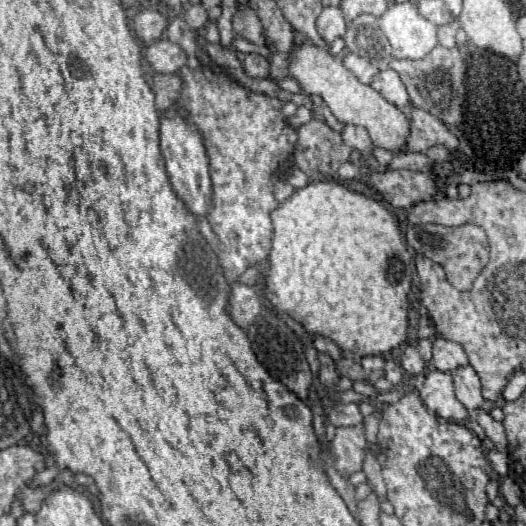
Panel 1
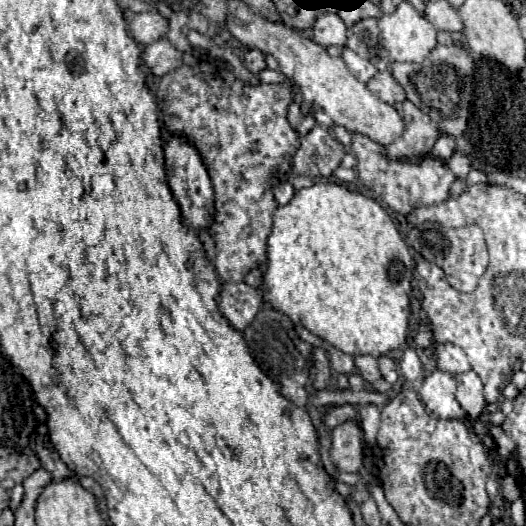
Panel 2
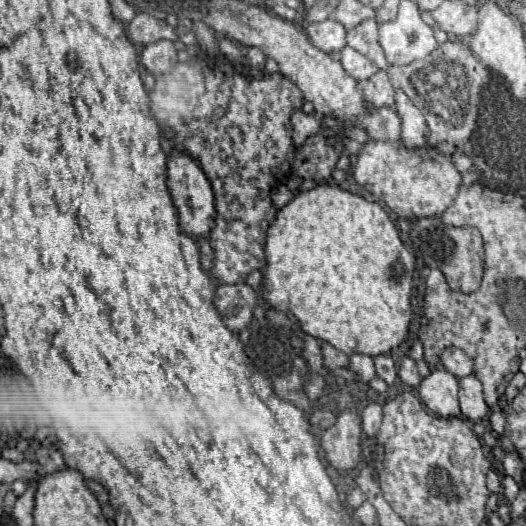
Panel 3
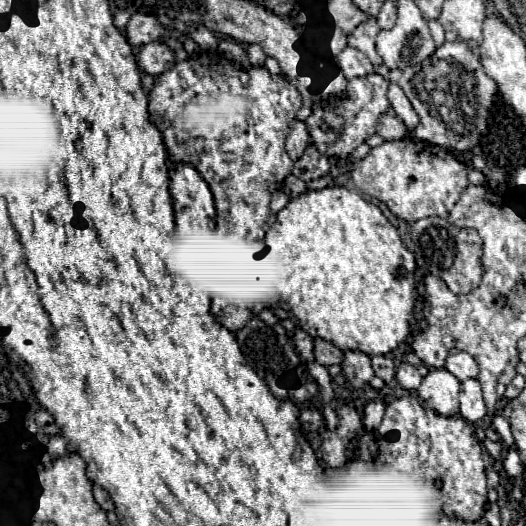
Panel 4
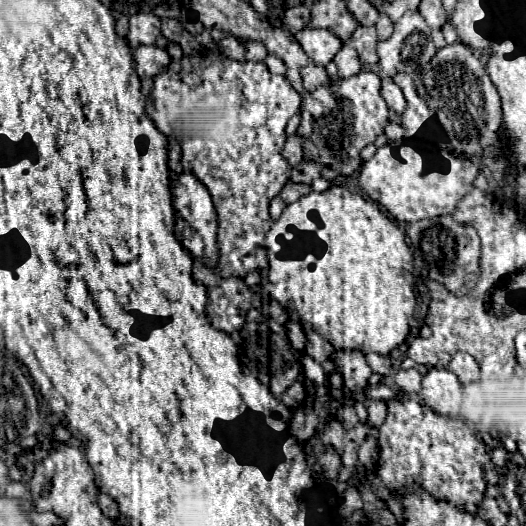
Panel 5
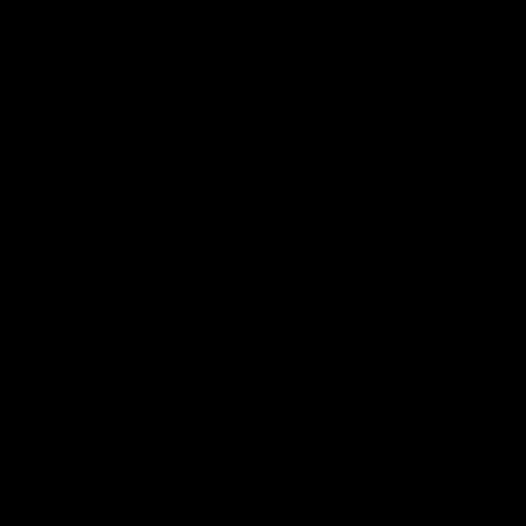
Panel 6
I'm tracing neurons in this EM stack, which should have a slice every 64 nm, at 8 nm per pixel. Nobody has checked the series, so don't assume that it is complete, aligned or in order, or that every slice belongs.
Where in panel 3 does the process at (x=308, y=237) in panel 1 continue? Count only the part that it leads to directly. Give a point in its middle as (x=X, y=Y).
(x=336, y=264)

